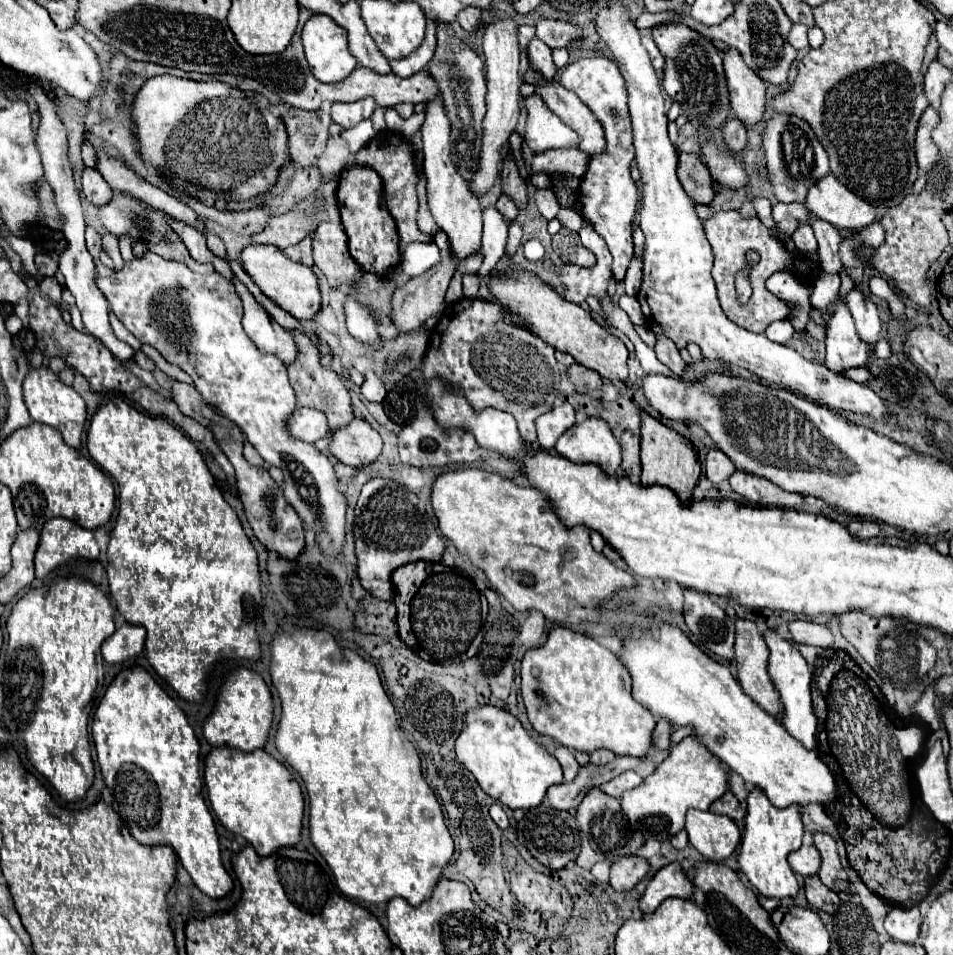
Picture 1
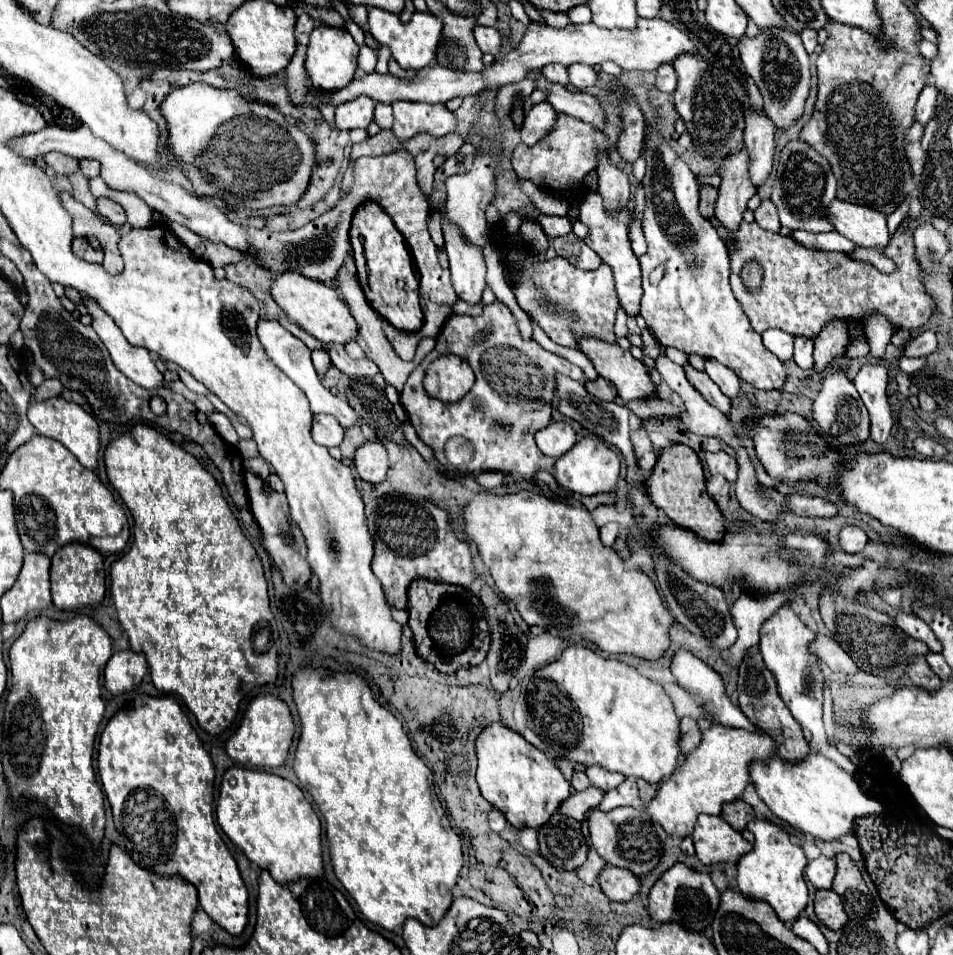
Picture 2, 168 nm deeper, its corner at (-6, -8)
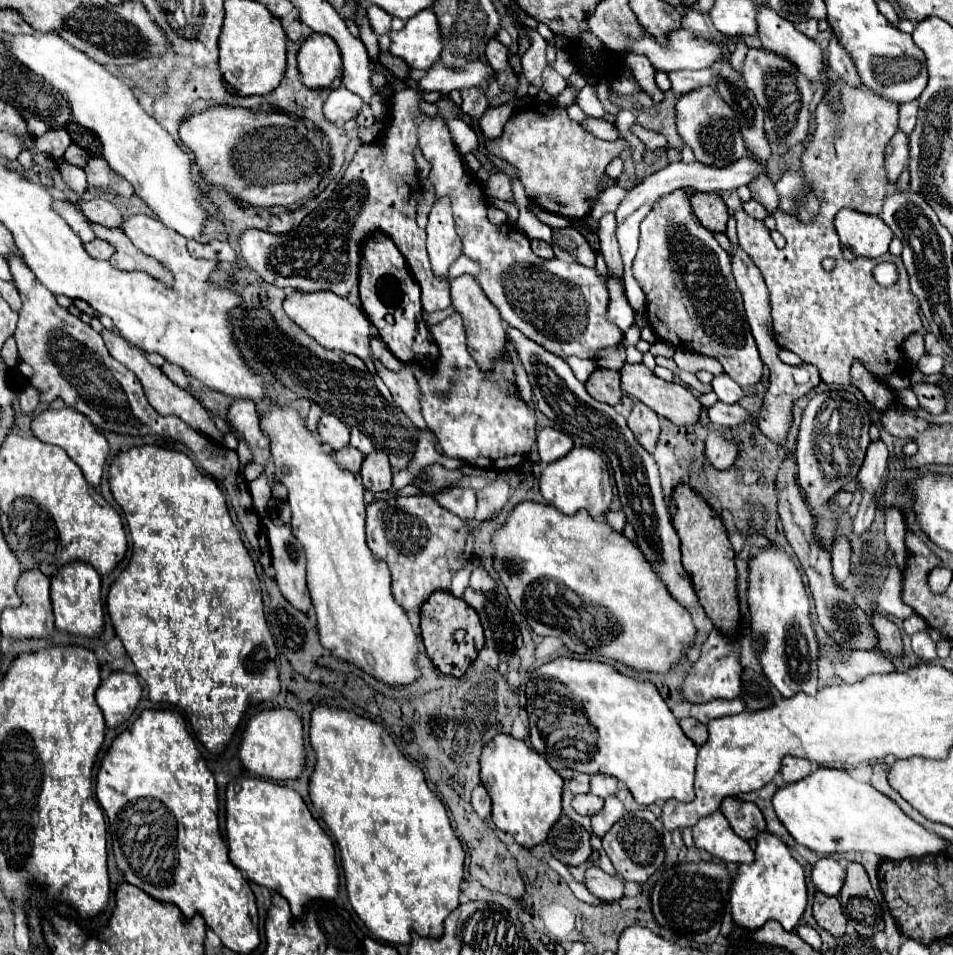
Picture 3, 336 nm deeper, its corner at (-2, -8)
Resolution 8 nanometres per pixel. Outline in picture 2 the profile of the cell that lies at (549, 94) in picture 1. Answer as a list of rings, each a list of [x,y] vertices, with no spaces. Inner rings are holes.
[[[598,153],[598,191],[604,197],[608,211],[616,211],[628,203],[630,197],[630,177],[618,169],[606,153]]]

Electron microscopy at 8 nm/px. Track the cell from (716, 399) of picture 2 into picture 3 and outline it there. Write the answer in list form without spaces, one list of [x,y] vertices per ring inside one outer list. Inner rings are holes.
[[[720,401],[720,403],[716,403],[716,405],[712,405],[708,409],[708,417],[710,417],[710,421],[714,425],[720,425],[720,427],[738,427],[744,421],[750,419],[750,413],[744,407],[740,407],[738,403],[736,405],[724,405]]]

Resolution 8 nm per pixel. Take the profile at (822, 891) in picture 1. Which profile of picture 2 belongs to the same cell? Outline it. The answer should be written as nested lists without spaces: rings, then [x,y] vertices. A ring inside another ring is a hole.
[[[822,889],[822,891],[816,891],[816,899],[814,899],[814,907],[816,907],[816,915],[818,919],[830,927],[830,929],[840,929],[844,927],[846,923],[846,913],[844,913],[844,907],[842,907],[842,901],[838,897],[838,893],[834,893],[832,889]]]

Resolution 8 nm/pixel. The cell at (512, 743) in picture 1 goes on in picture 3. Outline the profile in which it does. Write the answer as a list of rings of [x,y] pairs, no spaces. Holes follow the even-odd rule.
[[[510,735],[494,737],[480,757],[480,777],[492,797],[494,825],[510,833],[518,845],[532,849],[546,841],[548,829],[562,815],[564,779],[546,763],[546,759],[532,751],[524,741]]]

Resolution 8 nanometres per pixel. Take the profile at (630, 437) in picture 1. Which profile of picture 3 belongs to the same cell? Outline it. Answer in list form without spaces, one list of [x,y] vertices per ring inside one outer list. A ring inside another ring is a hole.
[[[636,401],[630,415],[628,415],[628,427],[632,429],[632,433],[636,435],[640,445],[648,453],[654,453],[654,445],[656,445],[658,435],[660,435],[658,415],[652,409],[648,409],[644,403]]]

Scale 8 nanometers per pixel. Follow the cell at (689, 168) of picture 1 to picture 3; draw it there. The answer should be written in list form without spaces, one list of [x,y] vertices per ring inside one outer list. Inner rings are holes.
[[[692,193],[690,195],[692,211],[700,219],[700,223],[718,233],[726,233],[728,223],[728,207],[720,199],[718,193]]]

